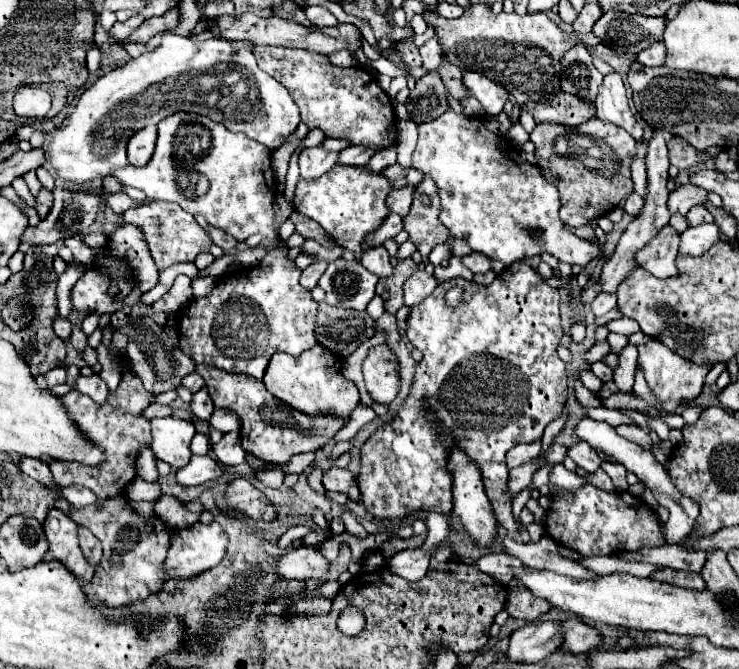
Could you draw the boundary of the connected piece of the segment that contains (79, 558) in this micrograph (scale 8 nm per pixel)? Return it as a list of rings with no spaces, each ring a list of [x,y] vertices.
[[[61,510],[49,512],[45,524],[43,524],[45,536],[49,540],[49,550],[45,552],[43,560],[59,560],[65,564],[65,568],[83,584],[89,584],[93,578],[93,568],[83,558],[83,552],[79,548],[77,540],[77,524],[65,516]]]

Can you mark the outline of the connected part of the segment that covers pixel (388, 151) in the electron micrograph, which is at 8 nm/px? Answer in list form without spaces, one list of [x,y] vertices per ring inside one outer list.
[[[395,146],[385,148],[385,150],[379,150],[379,152],[373,156],[373,160],[369,160],[369,164],[365,164],[365,168],[371,170],[371,172],[381,172],[385,166],[395,164],[395,156],[397,156]]]

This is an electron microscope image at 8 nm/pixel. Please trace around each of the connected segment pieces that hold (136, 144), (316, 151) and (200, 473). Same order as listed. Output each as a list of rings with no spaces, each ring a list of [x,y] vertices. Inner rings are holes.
[[[157,126],[143,128],[141,132],[135,132],[127,144],[129,164],[133,164],[133,166],[147,164],[155,150],[155,140],[157,140]]]
[[[307,148],[299,154],[299,168],[303,180],[313,180],[331,170],[337,162],[337,152],[325,152],[323,148]]]
[[[191,456],[189,464],[185,468],[179,468],[175,478],[181,486],[197,486],[211,480],[217,480],[221,476],[219,462],[211,456]]]

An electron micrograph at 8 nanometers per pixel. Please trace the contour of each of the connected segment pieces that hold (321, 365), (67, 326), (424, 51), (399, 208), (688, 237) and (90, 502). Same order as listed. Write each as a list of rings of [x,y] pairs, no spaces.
[[[315,344],[313,348],[305,350],[301,356],[275,354],[269,360],[263,382],[275,398],[297,408],[299,412],[305,412],[307,416],[333,414],[333,416],[349,422],[349,414],[359,404],[359,390],[351,380],[347,380],[343,376],[341,366],[343,366],[343,360],[339,356],[329,352],[325,346]]]
[[[58,315],[53,321],[53,330],[59,338],[68,340],[71,334],[71,322]]]
[[[435,39],[427,41],[419,48],[422,57],[423,67],[429,71],[435,71],[439,66],[439,43]]]
[[[405,186],[401,190],[393,190],[389,196],[387,196],[387,208],[389,212],[393,214],[399,214],[401,218],[409,212],[411,208],[411,196],[413,196],[413,186]]]
[[[701,224],[687,228],[681,234],[679,256],[703,256],[719,240],[719,228],[715,224]]]
[[[69,486],[63,490],[65,500],[75,506],[75,508],[85,508],[85,506],[95,506],[99,502],[99,498],[95,496],[93,490],[83,488],[83,486]]]

